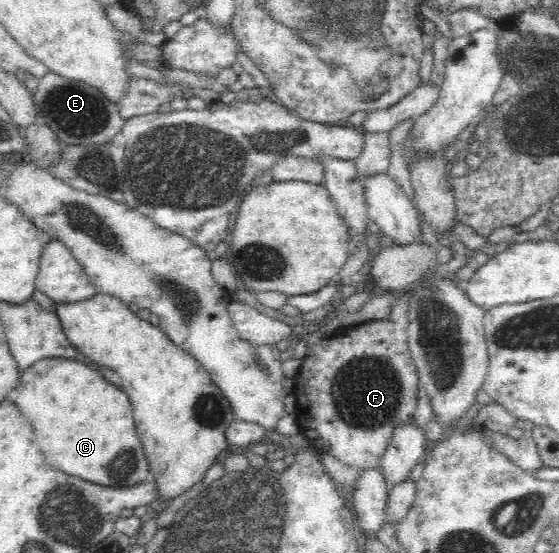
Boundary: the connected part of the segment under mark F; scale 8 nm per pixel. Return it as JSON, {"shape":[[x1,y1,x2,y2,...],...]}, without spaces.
{"shape":[[406,291,396,293,396,303,386,321,338,327,309,346,299,373,294,377,294,413,297,425,310,445,327,452,350,467,360,470,369,464,380,464,392,427,414,413,417,407,418,377,407,342,409,297]]}

